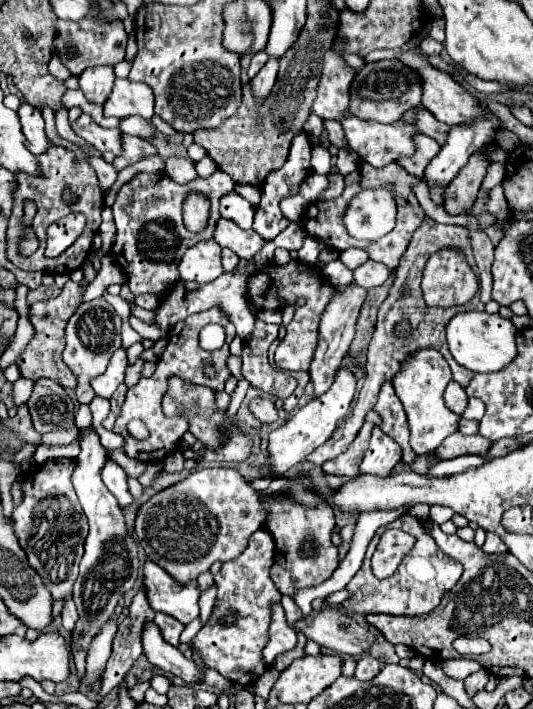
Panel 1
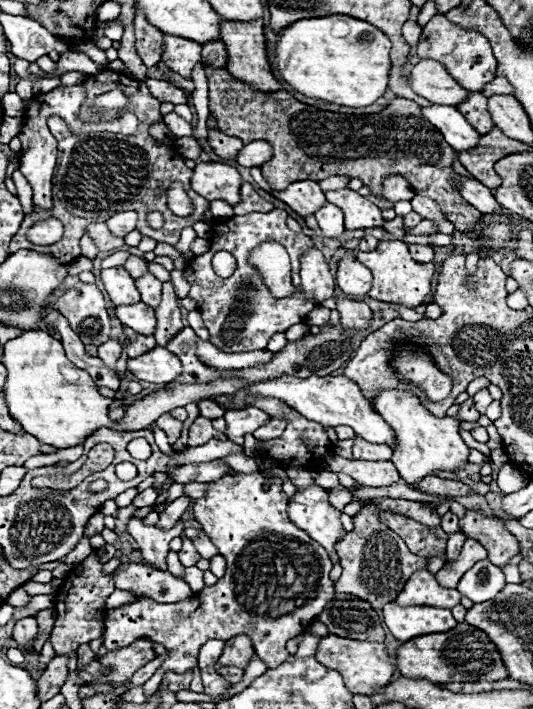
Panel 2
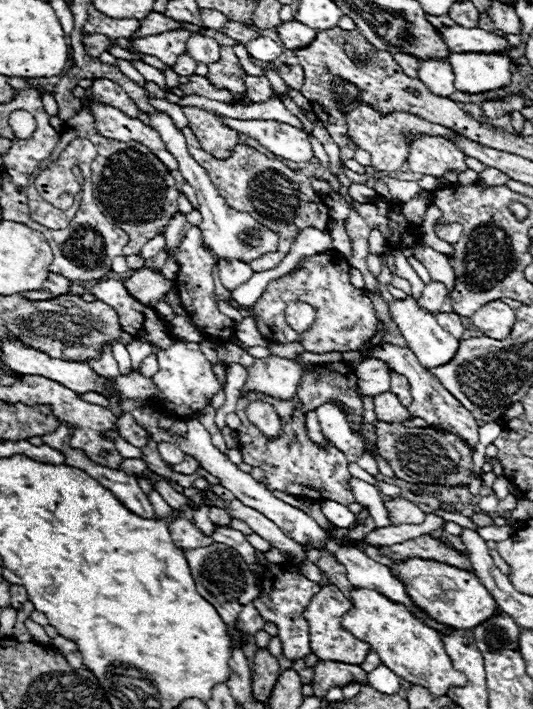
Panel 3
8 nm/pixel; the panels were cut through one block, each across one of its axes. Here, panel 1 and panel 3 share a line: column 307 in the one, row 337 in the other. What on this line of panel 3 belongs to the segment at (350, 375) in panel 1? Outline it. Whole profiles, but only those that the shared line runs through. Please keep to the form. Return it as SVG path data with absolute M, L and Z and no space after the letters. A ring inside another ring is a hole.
M408 296L404 300L396 300L394 304L390 304L388 312L390 312L392 322L400 328L402 336L406 338L408 348L416 354L416 358L420 360L420 364L424 364L424 368L436 368L440 364L448 364L448 360L452 360L452 356L456 356L460 340L454 338L450 332L446 332L442 326L438 326L432 312L420 310L412 296Z

